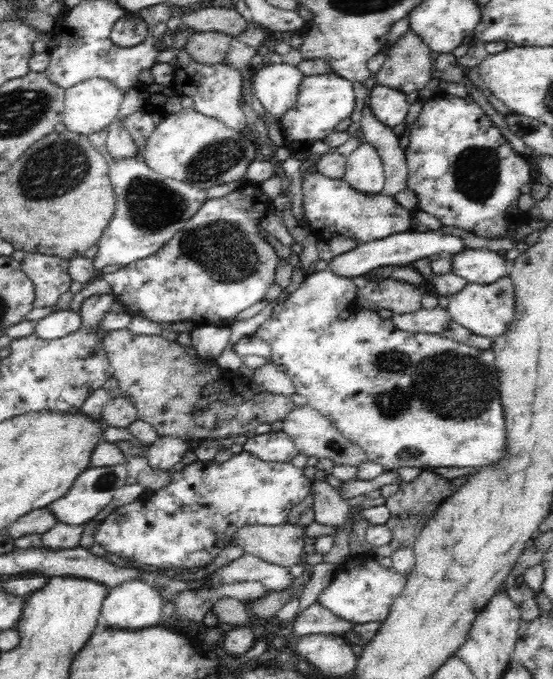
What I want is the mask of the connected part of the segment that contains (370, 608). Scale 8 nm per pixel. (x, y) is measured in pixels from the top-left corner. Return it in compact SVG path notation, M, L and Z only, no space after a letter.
M373 555L354 556L341 565L317 598L317 603L333 612L338 618L351 623L384 622L392 602L400 596L407 578L398 572L380 566Z

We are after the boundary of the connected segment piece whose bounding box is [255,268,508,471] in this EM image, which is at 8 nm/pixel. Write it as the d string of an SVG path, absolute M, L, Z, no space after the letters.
M330 269L322 271L312 270L306 275L299 288L286 297L286 299L277 304L268 317L255 331L255 335L265 340L271 348L270 360L284 367L285 373L292 379L296 393L307 398L309 404L314 410L317 410L322 416L325 416L332 425L340 432L344 439L356 445L356 448L362 449L368 457L368 461L380 464L385 471L395 470L404 467L418 468L421 471L437 467L476 467L489 464L496 464L500 456L504 456L506 447L505 418L503 404L500 396L500 381L495 365L495 354L492 350L480 350L475 346L468 346L451 337L445 337L439 334L428 334L425 332L412 333L399 329L392 319L384 319L378 315L378 312L372 309L360 307L353 308L353 312L346 319L338 318L341 310L349 307L349 303L356 299L359 288L354 285L352 279L338 276Z

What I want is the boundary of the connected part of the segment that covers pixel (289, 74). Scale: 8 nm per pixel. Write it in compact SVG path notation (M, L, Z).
M265 61L255 70L253 93L264 110L279 120L296 104L303 78L296 66Z

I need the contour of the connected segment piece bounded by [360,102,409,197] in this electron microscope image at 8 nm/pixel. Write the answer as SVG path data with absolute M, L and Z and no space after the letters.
M368 102L361 111L360 126L364 140L370 141L382 158L385 174L383 193L394 197L398 192L406 190L409 176L408 163L406 153L400 147L398 135L373 115Z

